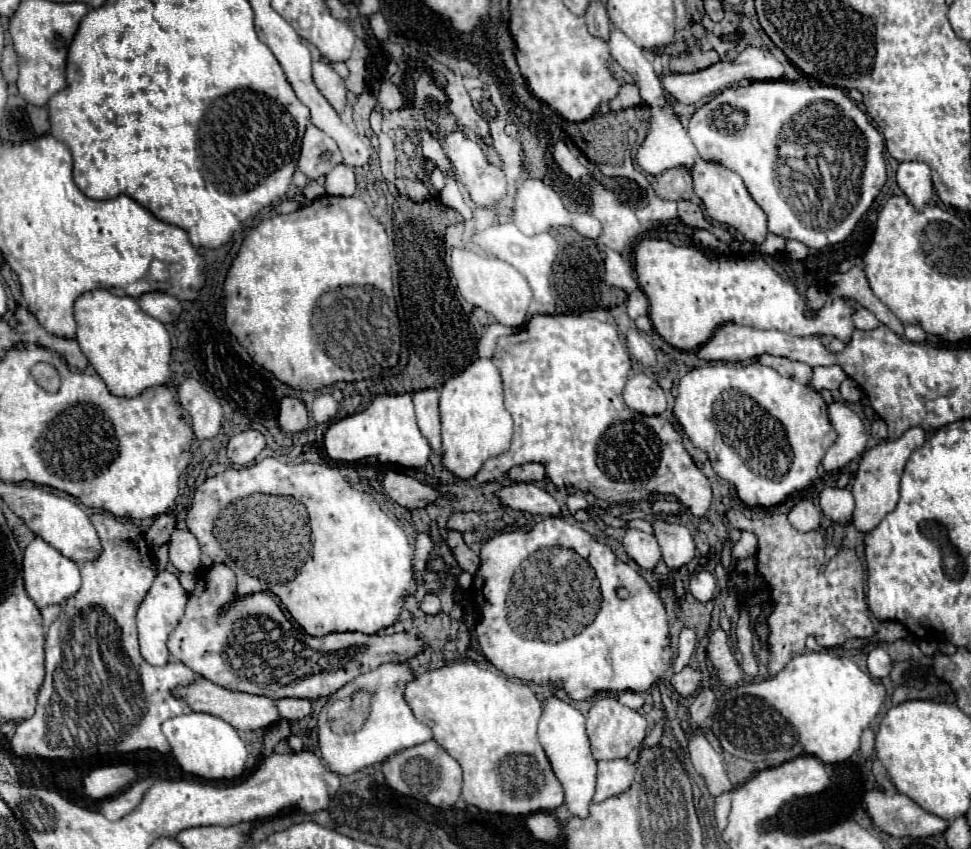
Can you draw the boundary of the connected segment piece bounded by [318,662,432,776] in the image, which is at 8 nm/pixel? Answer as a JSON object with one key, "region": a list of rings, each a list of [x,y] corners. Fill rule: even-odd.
{"region":[[[390,662],[382,664],[376,670],[370,670],[366,674],[360,674],[346,686],[342,686],[338,692],[334,692],[332,700],[338,700],[338,696],[350,696],[350,692],[356,690],[368,690],[374,696],[374,714],[370,714],[364,722],[364,726],[352,734],[336,734],[332,732],[328,718],[326,718],[326,708],[322,710],[318,718],[318,740],[320,740],[320,752],[326,764],[330,766],[332,772],[340,776],[350,776],[366,766],[372,766],[376,762],[386,760],[390,754],[412,748],[416,744],[422,744],[426,740],[432,740],[432,732],[426,724],[418,722],[410,710],[410,706],[404,700],[404,688],[410,680],[414,680],[414,672],[410,666],[404,662]]]}

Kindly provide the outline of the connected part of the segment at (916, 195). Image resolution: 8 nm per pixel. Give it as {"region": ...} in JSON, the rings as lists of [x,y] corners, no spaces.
{"region":[[[902,162],[896,172],[900,190],[912,200],[912,204],[922,210],[932,200],[932,180],[930,168],[922,162]]]}

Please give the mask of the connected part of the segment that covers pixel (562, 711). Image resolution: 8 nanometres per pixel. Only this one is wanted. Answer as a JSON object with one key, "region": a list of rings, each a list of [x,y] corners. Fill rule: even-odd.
{"region":[[[548,698],[544,702],[544,714],[538,724],[538,736],[540,736],[540,744],[542,744],[550,764],[554,768],[556,778],[564,786],[566,806],[568,806],[570,814],[586,818],[590,812],[594,792],[596,792],[596,772],[598,772],[596,760],[592,756],[592,748],[590,748],[590,738],[586,736],[586,718],[576,708],[566,704],[564,700]]]}

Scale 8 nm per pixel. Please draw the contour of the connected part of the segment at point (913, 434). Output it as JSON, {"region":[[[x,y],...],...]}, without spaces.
{"region":[[[910,428],[902,438],[882,440],[862,456],[856,478],[854,478],[854,486],[852,486],[852,494],[856,500],[852,520],[860,532],[870,532],[872,528],[876,528],[880,524],[880,520],[886,514],[890,514],[896,508],[898,498],[900,498],[898,484],[900,484],[900,478],[904,472],[904,464],[910,458],[910,454],[914,450],[918,450],[924,442],[926,442],[926,432],[922,428]]]}

